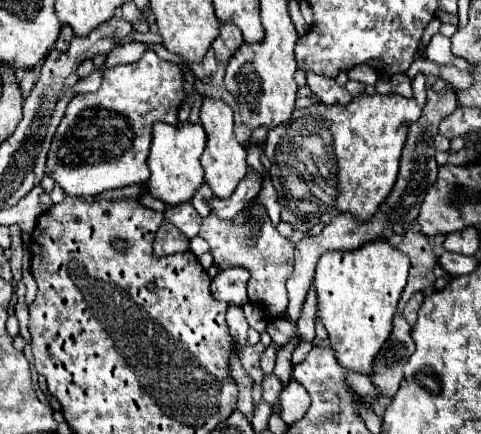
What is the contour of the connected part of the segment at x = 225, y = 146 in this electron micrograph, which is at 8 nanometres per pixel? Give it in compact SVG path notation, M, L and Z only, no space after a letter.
M204 98L202 106L200 106L200 122L202 122L202 126L206 130L206 138L208 138L206 150L200 158L200 164L202 164L204 174L206 174L206 184L212 188L214 196L228 198L236 190L238 182L246 176L246 170L248 170L246 150L234 136L232 108L218 98Z

